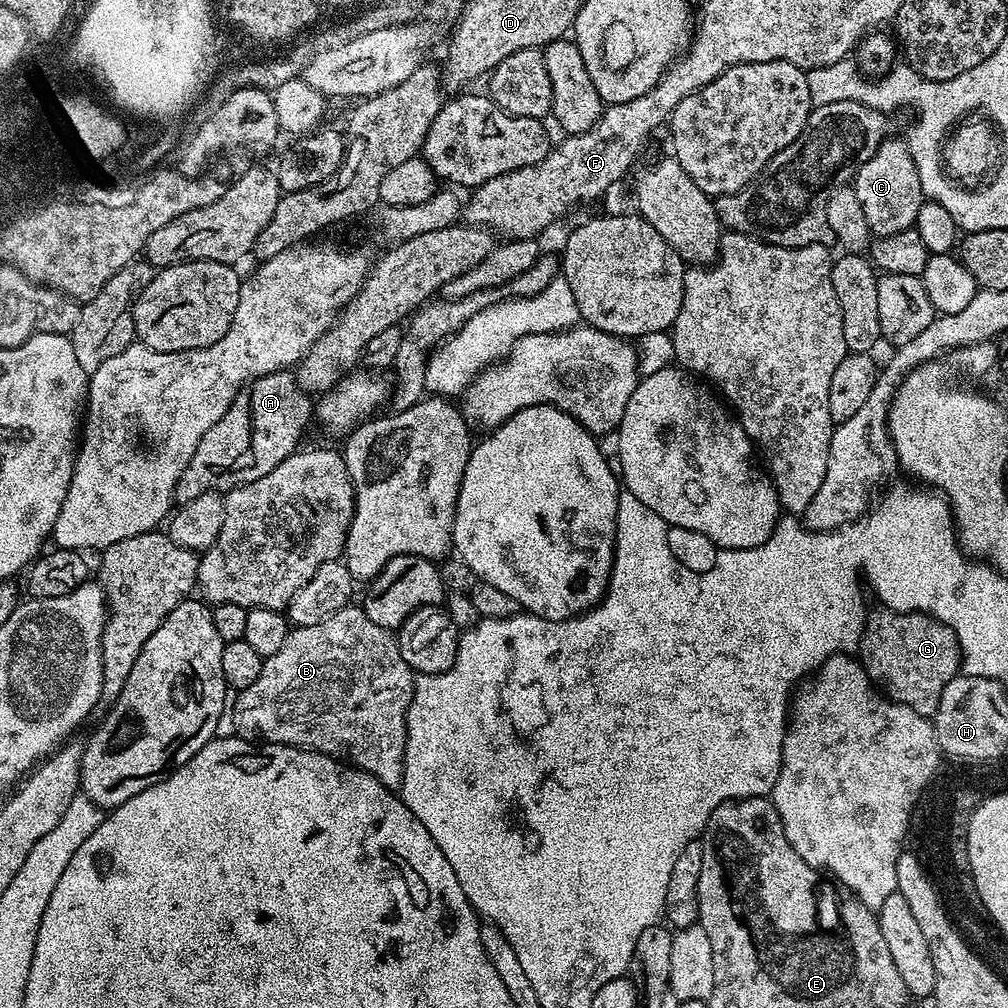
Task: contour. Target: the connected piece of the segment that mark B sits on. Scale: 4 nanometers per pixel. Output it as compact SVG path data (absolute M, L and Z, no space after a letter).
M349 606L338 610L326 622L318 626L306 626L305 628L293 627L289 631L286 643L278 649L278 654L267 657L262 666L262 674L246 690L242 690L235 697L236 704L231 705L231 710L237 729L244 734L257 732L263 739L270 744L289 744L292 748L305 748L311 752L321 752L327 756L332 756L338 761L347 762L364 772L369 772L382 786L396 790L399 789L402 778L404 777L404 751L406 750L406 718L408 717L408 707L412 701L412 686L414 683L414 673L411 666L402 658L399 639L394 635L393 629L377 626L366 618L363 607Z

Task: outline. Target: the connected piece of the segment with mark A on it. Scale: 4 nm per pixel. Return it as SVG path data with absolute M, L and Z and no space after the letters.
M291 371L271 372L265 376L260 376L257 380L249 380L241 388L240 393L234 398L230 410L202 434L202 442L198 442L198 450L194 450L194 458L182 470L182 478L178 478L176 483L175 499L183 502L198 498L198 494L207 492L218 492L227 494L233 488L254 482L258 478L263 478L265 474L270 474L278 462L282 462L291 456L293 452L301 447L300 439L304 436L304 431L314 420L314 400L309 393L298 386L295 375Z

